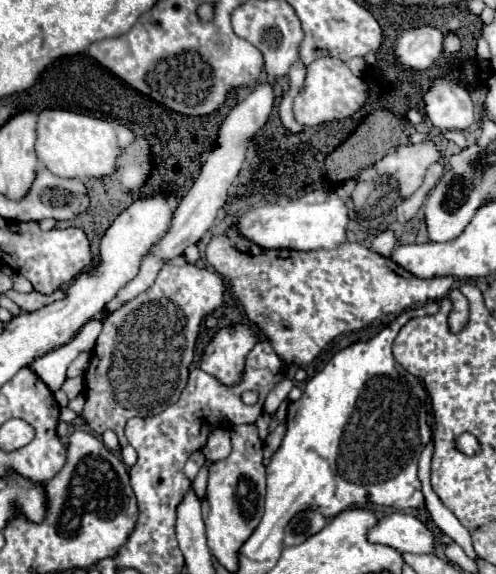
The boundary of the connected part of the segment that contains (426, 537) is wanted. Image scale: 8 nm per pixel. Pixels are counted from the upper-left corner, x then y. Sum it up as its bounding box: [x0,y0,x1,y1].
[368,514,436,554]

